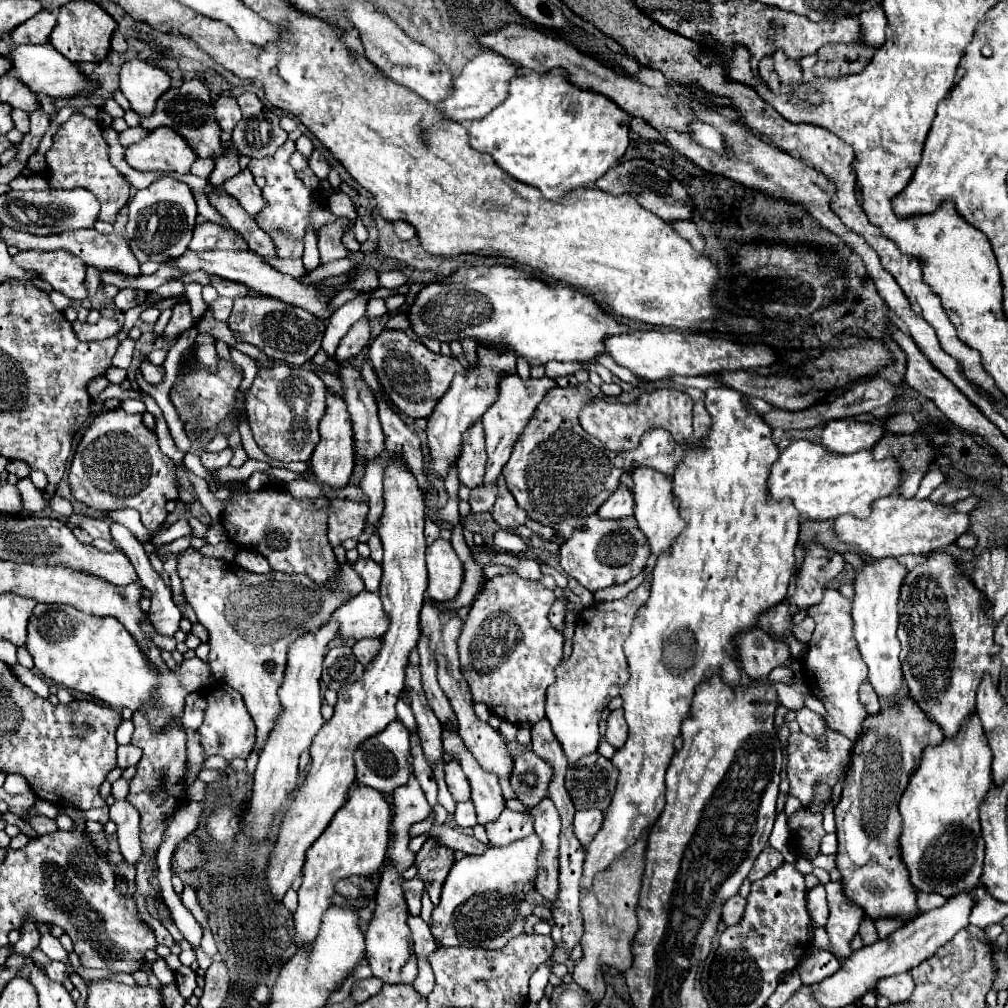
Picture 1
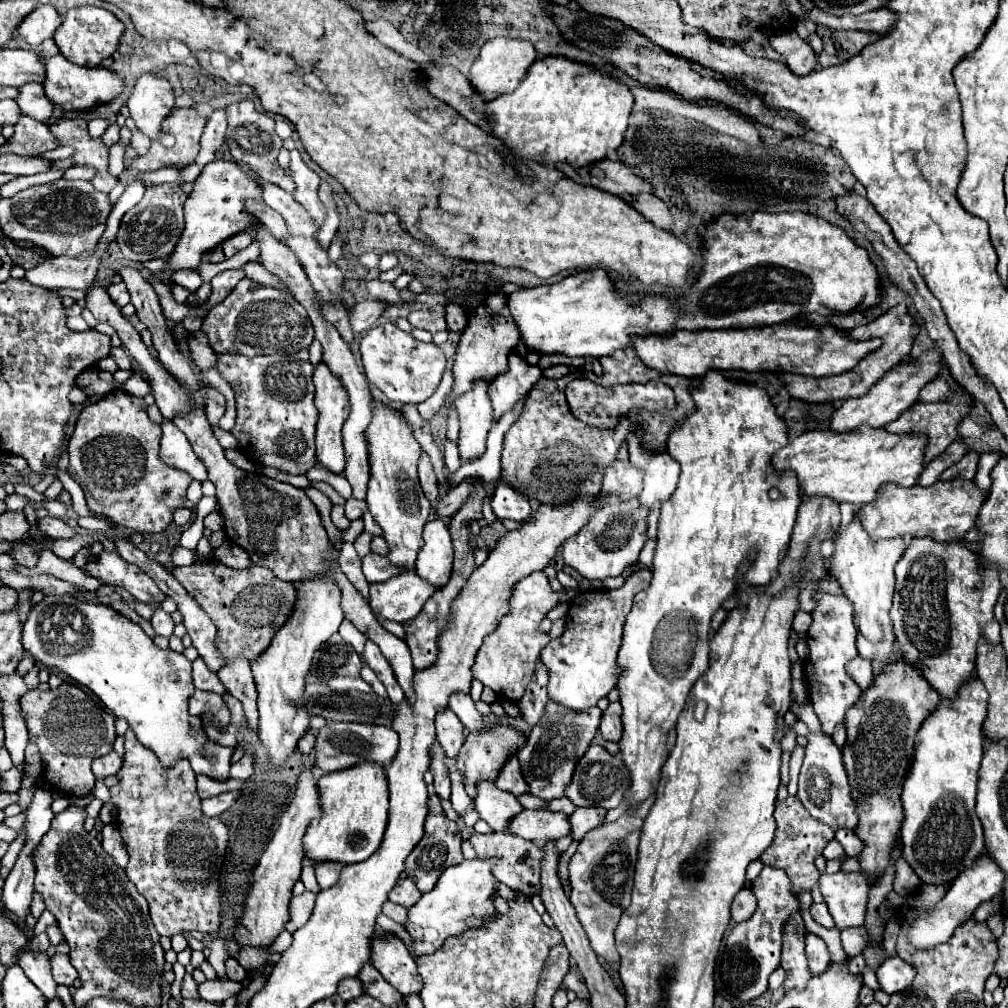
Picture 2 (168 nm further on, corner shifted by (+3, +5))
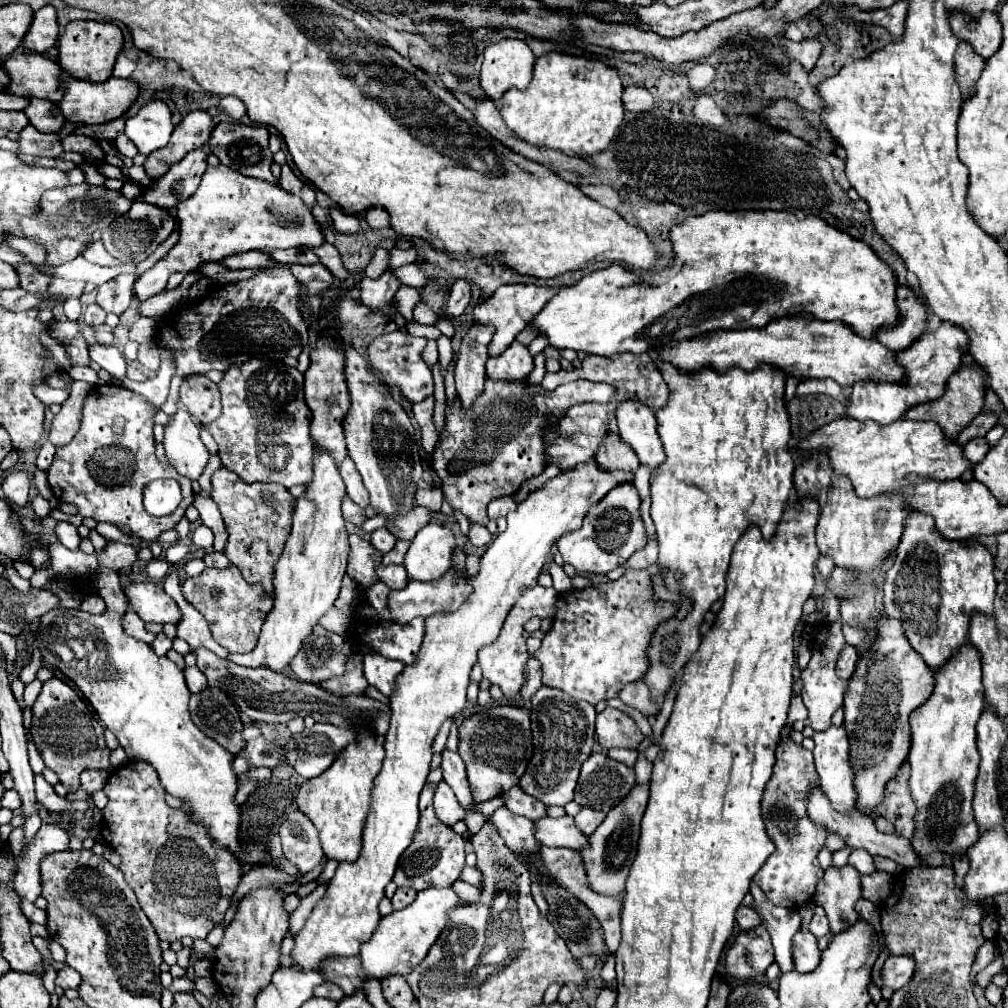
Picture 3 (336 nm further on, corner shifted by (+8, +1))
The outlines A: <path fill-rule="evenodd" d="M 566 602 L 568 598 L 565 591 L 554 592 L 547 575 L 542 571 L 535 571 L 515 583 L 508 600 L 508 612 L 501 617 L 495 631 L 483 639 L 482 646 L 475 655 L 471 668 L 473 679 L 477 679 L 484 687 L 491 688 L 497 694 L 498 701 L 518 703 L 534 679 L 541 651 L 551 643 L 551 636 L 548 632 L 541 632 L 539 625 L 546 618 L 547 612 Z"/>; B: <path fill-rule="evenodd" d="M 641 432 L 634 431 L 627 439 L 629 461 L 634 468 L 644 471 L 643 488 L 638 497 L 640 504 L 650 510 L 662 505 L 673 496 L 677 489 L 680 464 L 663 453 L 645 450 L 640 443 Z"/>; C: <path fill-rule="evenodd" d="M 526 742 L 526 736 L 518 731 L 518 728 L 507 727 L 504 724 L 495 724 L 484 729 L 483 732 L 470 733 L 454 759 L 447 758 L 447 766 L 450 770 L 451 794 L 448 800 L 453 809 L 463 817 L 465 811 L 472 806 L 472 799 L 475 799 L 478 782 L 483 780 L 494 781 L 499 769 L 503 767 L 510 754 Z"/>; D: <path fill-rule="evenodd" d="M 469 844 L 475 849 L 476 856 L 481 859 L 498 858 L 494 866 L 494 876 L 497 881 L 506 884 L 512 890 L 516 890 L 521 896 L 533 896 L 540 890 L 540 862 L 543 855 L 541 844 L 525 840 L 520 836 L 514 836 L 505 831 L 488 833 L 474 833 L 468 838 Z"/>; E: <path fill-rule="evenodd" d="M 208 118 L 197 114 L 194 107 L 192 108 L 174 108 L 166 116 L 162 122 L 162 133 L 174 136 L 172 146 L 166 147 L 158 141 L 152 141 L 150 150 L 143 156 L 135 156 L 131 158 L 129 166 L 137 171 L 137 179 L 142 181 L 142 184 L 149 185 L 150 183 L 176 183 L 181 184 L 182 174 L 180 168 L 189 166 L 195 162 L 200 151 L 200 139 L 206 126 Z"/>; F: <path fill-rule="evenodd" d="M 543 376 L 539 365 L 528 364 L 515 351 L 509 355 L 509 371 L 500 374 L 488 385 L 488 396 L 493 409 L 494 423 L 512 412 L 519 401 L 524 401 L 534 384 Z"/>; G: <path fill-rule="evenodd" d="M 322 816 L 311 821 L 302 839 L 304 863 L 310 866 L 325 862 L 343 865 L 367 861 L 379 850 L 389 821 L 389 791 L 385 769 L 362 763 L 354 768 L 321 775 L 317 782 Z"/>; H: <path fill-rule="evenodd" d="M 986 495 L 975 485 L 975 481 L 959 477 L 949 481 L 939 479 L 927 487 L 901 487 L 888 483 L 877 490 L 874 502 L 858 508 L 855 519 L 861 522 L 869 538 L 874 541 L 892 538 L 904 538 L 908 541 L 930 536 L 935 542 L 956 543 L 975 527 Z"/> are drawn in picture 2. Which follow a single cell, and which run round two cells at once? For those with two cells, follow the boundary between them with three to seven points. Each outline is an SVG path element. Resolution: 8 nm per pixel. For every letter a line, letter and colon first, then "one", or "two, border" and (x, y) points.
A: one
B: one
C: two, border (454, 758), (456, 769), (462, 778), (463, 788), (471, 799)
D: one
E: two, border (179, 169), (173, 166), (164, 166), (155, 170), (138, 173)
F: one
G: one
H: one

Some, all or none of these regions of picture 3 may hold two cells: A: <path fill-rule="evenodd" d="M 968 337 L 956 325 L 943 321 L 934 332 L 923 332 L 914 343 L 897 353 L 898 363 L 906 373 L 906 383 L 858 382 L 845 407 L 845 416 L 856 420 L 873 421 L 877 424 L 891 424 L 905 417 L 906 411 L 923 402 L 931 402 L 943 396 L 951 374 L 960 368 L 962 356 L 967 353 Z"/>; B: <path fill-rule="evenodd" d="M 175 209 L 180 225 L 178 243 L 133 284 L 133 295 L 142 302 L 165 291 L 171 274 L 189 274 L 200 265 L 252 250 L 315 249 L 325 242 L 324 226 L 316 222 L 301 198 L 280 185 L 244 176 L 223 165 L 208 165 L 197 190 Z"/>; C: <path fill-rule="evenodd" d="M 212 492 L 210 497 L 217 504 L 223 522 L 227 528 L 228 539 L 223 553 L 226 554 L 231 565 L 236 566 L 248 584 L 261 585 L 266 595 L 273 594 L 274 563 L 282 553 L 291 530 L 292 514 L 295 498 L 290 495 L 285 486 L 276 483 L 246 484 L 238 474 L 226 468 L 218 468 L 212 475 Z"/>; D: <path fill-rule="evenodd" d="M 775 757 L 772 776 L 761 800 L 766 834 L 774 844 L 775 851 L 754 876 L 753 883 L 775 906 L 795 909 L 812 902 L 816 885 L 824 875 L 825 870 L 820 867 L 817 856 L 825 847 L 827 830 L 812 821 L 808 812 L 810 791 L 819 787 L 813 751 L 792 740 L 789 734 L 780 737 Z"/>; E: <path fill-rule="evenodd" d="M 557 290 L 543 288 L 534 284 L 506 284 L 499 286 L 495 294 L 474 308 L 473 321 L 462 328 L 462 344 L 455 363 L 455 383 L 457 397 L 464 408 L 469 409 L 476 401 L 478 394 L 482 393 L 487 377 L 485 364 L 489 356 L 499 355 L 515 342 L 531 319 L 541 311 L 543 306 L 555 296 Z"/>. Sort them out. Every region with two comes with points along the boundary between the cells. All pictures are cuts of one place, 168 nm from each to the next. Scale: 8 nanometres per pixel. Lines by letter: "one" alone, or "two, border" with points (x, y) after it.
A: one
B: one
C: one
D: one
E: two, border (473, 321), (491, 324), (494, 327), (494, 333), (488, 345), (489, 355)

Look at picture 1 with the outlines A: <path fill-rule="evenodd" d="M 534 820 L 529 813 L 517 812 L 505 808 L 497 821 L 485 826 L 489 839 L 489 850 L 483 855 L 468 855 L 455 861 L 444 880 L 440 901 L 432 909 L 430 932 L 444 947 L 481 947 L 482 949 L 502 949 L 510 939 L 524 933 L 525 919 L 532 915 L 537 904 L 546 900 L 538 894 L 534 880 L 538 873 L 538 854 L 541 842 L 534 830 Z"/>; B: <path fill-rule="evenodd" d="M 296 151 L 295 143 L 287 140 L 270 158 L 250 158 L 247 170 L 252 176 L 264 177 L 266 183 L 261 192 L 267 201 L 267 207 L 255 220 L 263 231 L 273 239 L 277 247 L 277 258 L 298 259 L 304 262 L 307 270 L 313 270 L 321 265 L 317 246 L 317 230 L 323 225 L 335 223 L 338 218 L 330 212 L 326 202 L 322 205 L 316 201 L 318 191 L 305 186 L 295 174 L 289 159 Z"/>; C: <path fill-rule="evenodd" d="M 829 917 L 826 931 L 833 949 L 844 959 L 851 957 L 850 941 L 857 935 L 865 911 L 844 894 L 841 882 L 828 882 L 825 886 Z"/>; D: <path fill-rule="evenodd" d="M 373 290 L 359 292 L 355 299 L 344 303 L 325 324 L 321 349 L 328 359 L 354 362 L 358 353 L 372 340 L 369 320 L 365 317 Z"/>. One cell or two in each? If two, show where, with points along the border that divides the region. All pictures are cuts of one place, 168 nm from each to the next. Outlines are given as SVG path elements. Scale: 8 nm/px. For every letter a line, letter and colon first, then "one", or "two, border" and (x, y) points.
A: two, border (535, 832), (509, 845), (489, 846)
B: two, border (316, 230), (311, 225), (305, 230), (301, 257)
C: one
D: two, border (364, 316), (341, 337), (336, 347), (334, 358)

